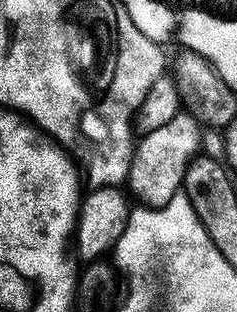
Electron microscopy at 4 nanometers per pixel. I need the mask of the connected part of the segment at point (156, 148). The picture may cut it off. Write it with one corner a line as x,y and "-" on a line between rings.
181,111
176,117
169,119
169,123
157,127
157,131
149,131
138,138
129,157
131,170
127,173
127,181
131,184
132,191
145,204
153,207
167,205
175,198
176,193
182,190
185,171
200,152
199,128
201,125
192,114
191,117
187,111

